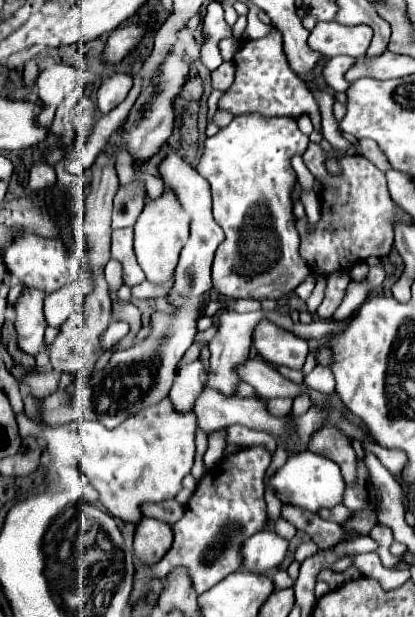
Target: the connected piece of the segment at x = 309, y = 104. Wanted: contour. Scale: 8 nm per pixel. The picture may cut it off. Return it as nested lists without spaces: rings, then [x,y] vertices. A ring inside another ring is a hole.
[[[272,30],[270,36],[260,40],[242,40],[236,54],[236,80],[234,84],[222,94],[218,108],[230,114],[246,114],[246,112],[260,112],[266,116],[294,116],[298,120],[302,114],[308,114],[314,128],[320,130],[320,112],[318,106],[306,88],[306,84],[292,72],[284,50],[282,50],[282,36],[278,30]]]

